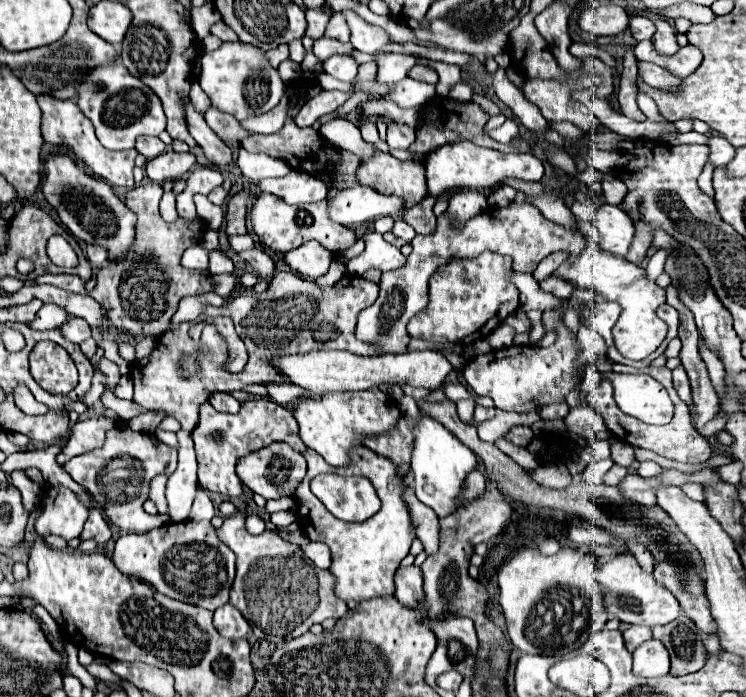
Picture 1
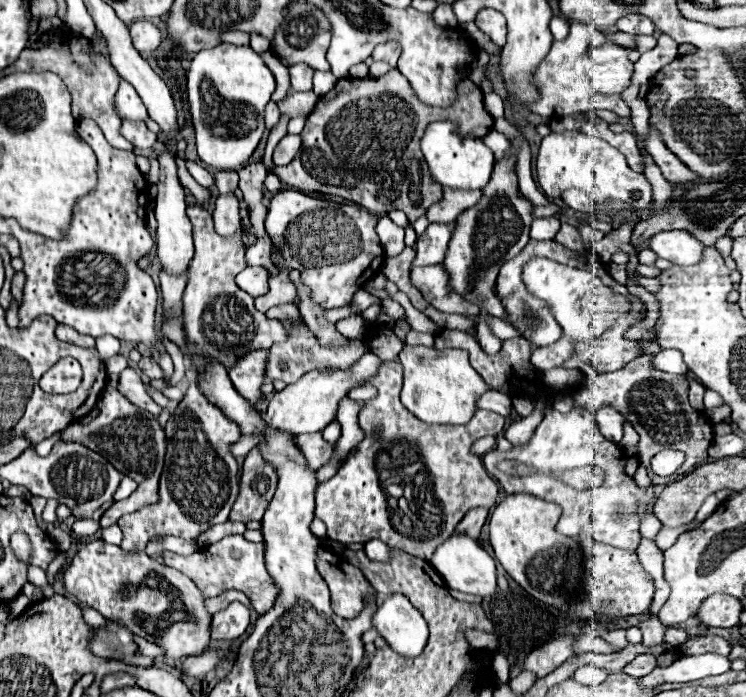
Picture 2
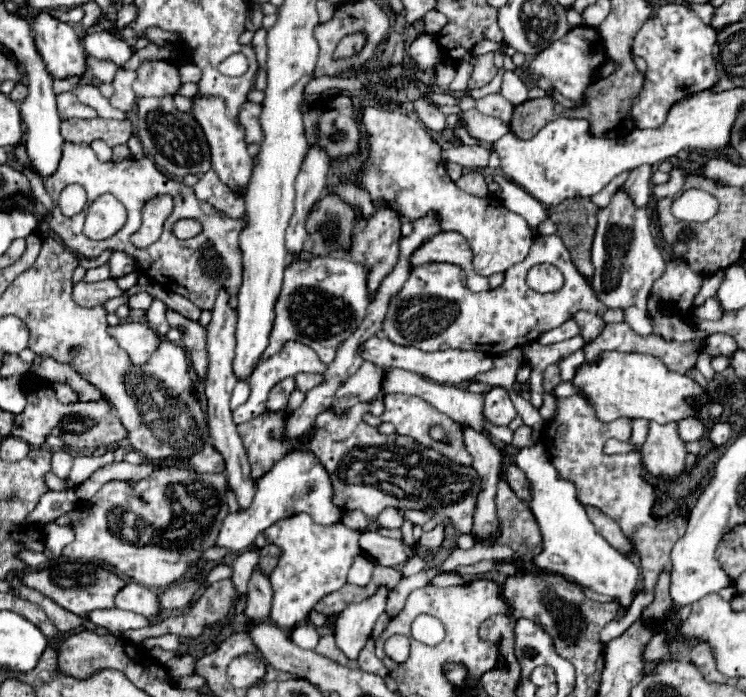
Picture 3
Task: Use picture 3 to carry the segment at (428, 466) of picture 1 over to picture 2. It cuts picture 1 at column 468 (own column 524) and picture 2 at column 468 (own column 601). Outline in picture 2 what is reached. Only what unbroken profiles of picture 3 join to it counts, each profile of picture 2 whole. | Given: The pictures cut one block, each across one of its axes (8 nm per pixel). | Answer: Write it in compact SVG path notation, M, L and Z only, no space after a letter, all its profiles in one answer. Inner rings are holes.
M452 534L446 542L442 542L434 556L430 558L430 564L438 572L438 576L446 582L448 588L466 592L466 594L476 594L476 596L494 596L496 592L496 564L494 558L470 536L466 534Z

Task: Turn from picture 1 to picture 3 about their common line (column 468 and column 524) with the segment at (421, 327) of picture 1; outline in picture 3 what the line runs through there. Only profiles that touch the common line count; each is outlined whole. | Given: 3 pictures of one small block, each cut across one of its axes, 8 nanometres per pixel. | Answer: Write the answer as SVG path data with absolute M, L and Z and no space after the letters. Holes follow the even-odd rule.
M552 234L552 236L538 236L536 242L532 244L528 258L524 262L508 268L504 272L504 284L494 290L488 290L488 294L472 294L466 286L466 274L464 274L464 270L460 270L460 266L442 266L442 264L428 264L428 266L418 266L418 268L414 266L412 274L408 276L408 282L404 284L400 294L396 294L396 298L392 298L382 330L384 330L386 338L392 338L392 342L400 342L400 346L416 346L420 350L438 350L442 344L448 344L450 348L456 348L456 350L478 350L484 354L500 354L500 352L512 350L514 346L534 342L542 332L562 326L578 310L588 310L588 312L602 316L608 308L596 298L592 286L576 270L564 242L556 234ZM544 262L554 264L564 274L564 288L560 292L536 294L532 288L528 288L526 272L534 264L544 264Z

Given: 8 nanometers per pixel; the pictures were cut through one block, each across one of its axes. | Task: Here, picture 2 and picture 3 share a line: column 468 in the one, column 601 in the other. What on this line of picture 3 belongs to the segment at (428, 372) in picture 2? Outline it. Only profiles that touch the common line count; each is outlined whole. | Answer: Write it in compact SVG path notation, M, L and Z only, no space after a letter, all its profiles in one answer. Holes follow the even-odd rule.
M608 352L604 354L602 362L598 366L584 364L576 376L574 386L582 388L582 394L586 400L594 406L596 416L602 422L612 422L616 418L628 416L628 418L646 418L660 424L666 422L680 422L688 416L698 416L704 406L710 404L716 396L728 396L730 390L716 390L714 396L710 396L700 384L696 384L692 378L682 376L678 372L668 370L658 358L638 352ZM686 398L698 398L696 406L690 406Z

